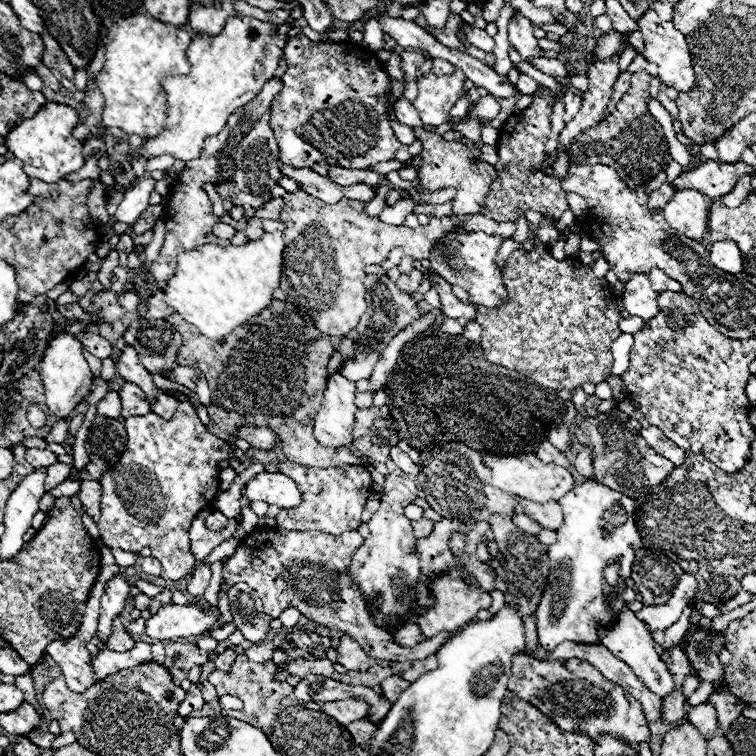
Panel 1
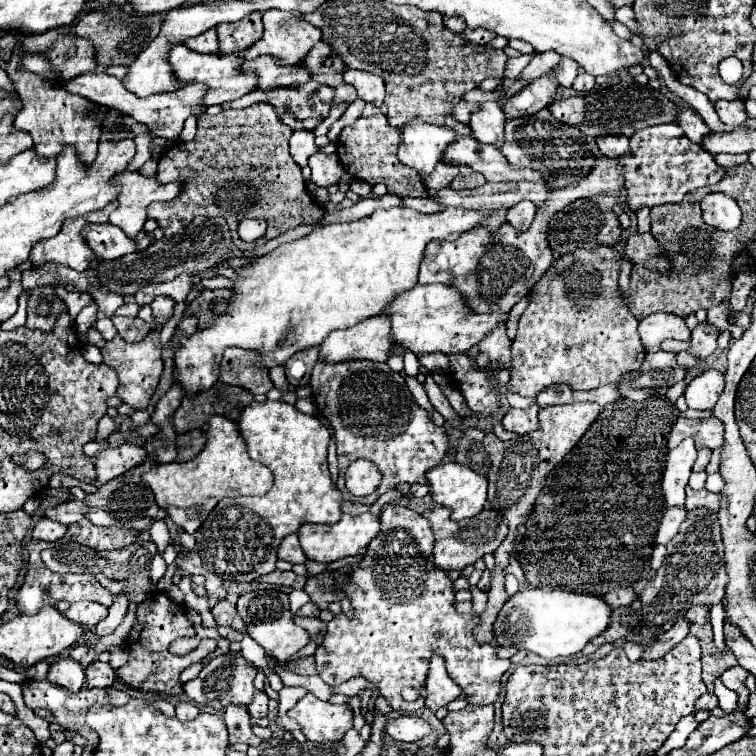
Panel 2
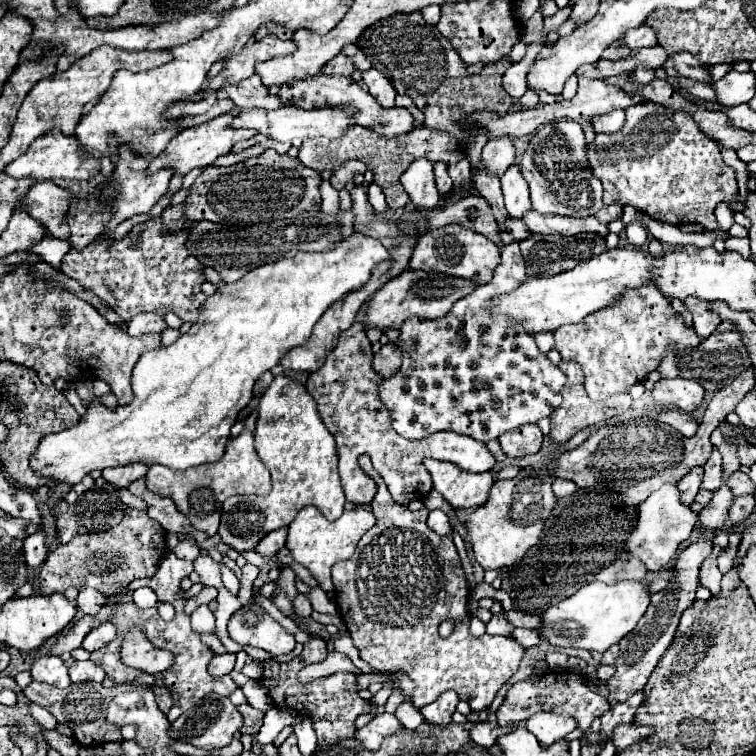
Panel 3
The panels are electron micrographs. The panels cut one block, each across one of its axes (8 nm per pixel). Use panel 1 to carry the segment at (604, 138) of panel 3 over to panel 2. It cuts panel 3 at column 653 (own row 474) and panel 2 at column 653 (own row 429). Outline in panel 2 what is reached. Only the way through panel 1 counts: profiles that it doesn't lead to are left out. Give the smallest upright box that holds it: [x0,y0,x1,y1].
[620,124,724,210]

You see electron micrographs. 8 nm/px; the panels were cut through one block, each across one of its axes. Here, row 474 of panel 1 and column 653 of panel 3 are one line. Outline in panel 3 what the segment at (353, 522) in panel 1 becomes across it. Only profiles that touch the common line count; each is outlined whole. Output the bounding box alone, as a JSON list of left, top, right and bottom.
[554,286,702,400]

